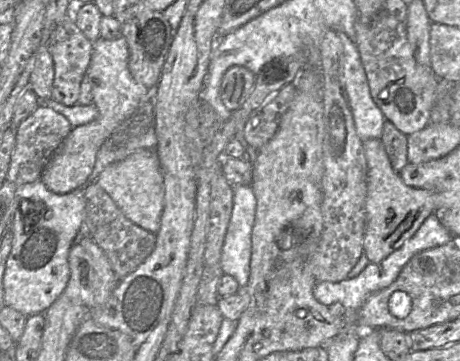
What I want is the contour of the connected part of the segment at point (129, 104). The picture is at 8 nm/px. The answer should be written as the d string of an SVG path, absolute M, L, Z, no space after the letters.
M123 36L113 40L99 37L92 46L86 76L91 80L93 103L99 114L92 122L73 128L44 168L41 179L50 191L57 194L67 194L85 185L101 145L136 114L147 98L148 88L137 82L129 70L128 44Z

